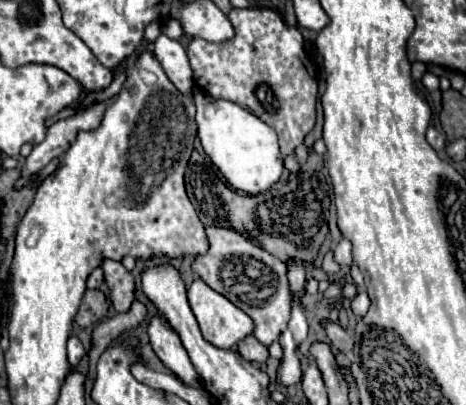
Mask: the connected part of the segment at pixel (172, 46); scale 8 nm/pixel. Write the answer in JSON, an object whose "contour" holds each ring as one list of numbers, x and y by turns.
{"contour":[[161,34,153,44,153,54,157,56,159,64,167,72,167,78,177,86,177,90,189,94,193,88,193,74,191,74,187,52,181,46,181,42]]}

